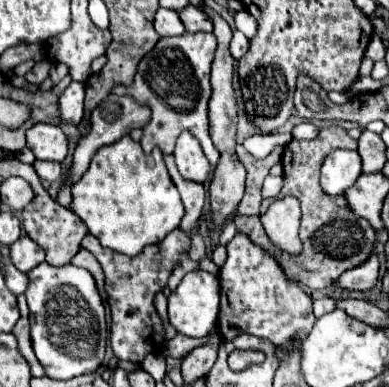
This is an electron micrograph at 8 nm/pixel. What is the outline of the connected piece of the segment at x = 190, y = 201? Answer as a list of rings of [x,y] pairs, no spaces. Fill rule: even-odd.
[[[166,155],[164,161],[166,161],[166,167],[168,167],[168,171],[170,171],[170,177],[172,177],[176,189],[180,191],[180,197],[182,197],[182,203],[184,203],[184,209],[186,209],[184,219],[182,219],[182,223],[180,223],[180,229],[182,229],[182,231],[190,231],[190,229],[196,225],[196,221],[198,221],[200,213],[202,213],[202,207],[204,207],[204,195],[206,195],[204,185],[184,179],[184,177],[178,173],[178,169],[176,169],[174,155]]]

